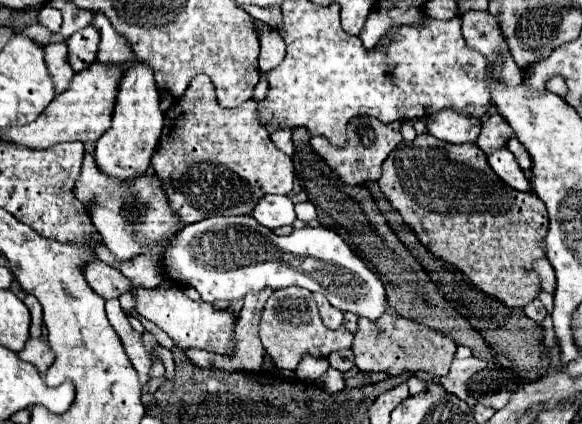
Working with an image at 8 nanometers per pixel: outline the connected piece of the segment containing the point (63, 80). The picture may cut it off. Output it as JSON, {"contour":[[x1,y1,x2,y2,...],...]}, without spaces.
{"contour":[[49,44,47,52,45,52,45,62,47,62,49,76,53,80,53,86,55,86,55,94,65,92,75,74,67,60,67,46,65,44]]}

